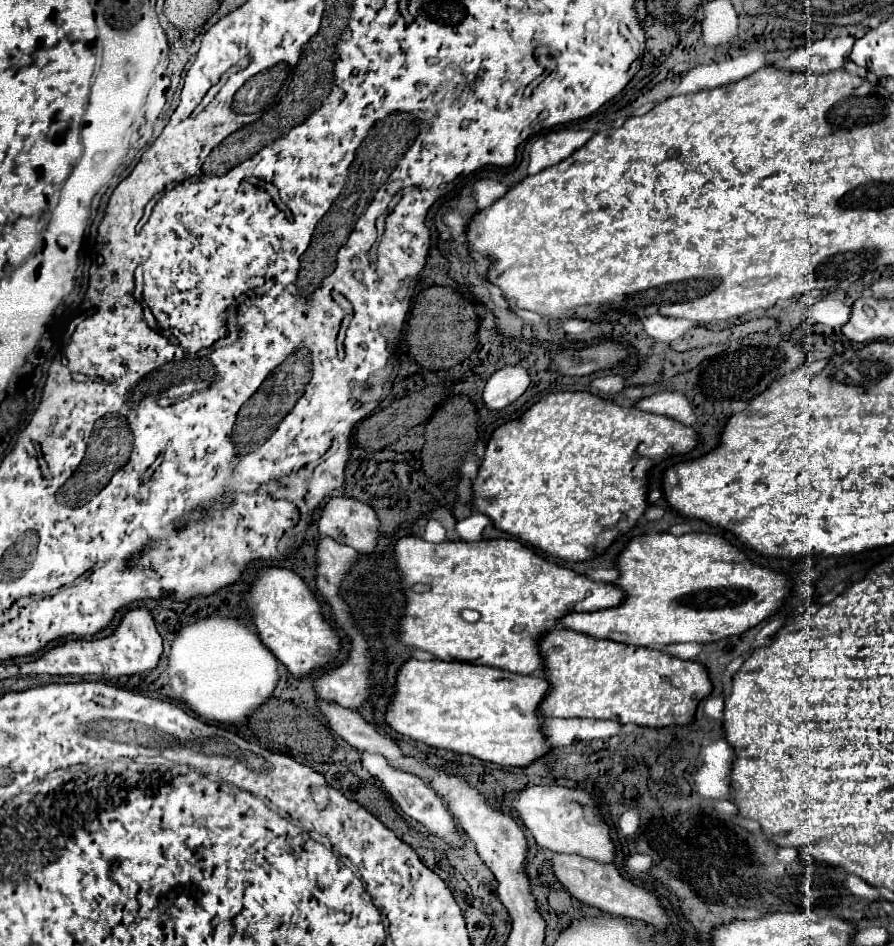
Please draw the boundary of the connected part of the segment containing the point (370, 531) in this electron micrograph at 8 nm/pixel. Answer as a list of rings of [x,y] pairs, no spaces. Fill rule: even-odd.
[[[331,496],[327,500],[317,520],[317,528],[323,536],[331,536],[333,540],[355,548],[357,552],[369,554],[379,538],[379,520],[373,508],[347,496]]]

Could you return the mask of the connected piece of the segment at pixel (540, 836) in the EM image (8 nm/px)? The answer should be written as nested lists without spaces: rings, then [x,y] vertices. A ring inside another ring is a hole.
[[[527,786],[519,792],[505,792],[499,806],[513,812],[513,816],[533,834],[535,842],[543,848],[563,854],[581,854],[605,864],[613,862],[613,842],[609,828],[599,820],[591,794],[585,790],[563,786]]]

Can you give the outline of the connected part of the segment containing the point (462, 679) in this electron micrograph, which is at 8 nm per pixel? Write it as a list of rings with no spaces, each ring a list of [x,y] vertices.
[[[405,660],[395,676],[393,696],[385,706],[385,724],[401,736],[409,736],[433,748],[445,748],[459,754],[469,754],[501,766],[527,766],[549,750],[545,736],[539,732],[541,718],[537,718],[537,704],[547,694],[547,680],[541,676],[513,674],[507,670],[477,666],[469,662],[443,660]]]

